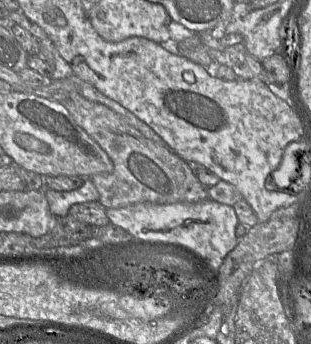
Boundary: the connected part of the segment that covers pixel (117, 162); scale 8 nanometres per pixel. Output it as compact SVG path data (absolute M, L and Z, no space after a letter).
M71 92L61 102L73 120L109 156L113 162L110 174L91 177L99 193L99 202L106 208L122 208L138 203L174 204L197 203L208 199L207 189L192 171L192 166L172 152L146 138L139 130L108 107Z

